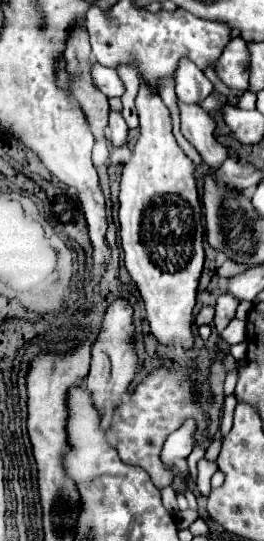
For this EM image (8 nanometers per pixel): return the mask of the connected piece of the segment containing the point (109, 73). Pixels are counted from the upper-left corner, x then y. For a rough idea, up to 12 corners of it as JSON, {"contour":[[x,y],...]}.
{"contour":[[94,62],[94,86],[108,98],[122,96],[124,86],[114,68]]}

